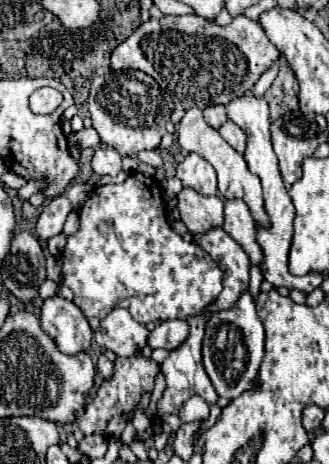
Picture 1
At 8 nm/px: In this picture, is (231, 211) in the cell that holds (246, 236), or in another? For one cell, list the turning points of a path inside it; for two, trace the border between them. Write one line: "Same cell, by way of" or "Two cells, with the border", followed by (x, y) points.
Same cell, by way of (245, 235)

